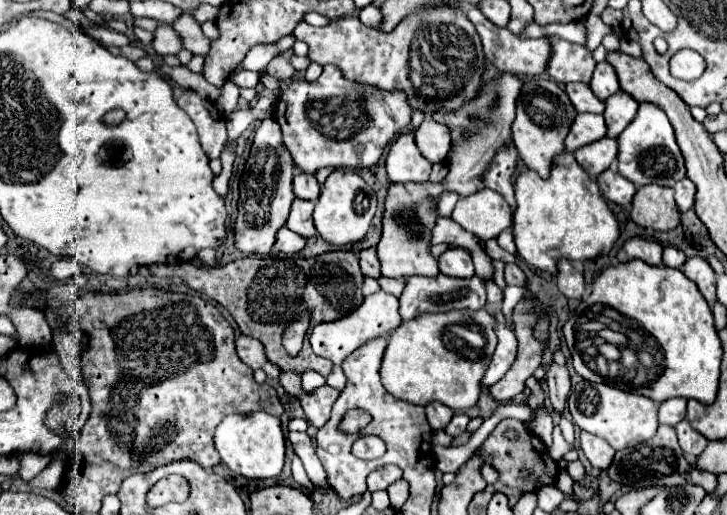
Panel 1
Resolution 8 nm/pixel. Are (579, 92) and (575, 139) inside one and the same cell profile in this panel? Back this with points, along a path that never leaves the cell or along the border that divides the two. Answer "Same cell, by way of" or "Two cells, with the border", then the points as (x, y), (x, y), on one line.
Two cells, with the border (578, 112), (602, 114)

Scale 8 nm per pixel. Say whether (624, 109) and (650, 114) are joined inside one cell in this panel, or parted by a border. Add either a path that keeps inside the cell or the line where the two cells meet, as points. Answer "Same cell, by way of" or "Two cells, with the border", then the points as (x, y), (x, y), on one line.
Two cells, with the border (616, 139), (627, 128), (627, 125), (629, 125), (631, 121), (634, 121), (635, 115), (637, 114), (640, 104)

